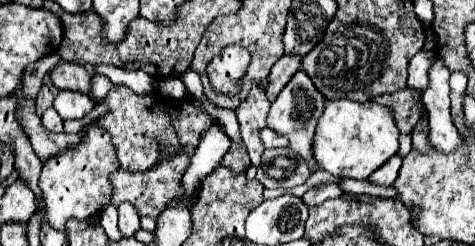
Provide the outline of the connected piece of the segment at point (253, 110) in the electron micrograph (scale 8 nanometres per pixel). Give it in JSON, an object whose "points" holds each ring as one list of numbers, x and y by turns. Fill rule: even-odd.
{"points":[[251,88,243,104,235,110,239,126,241,126,241,136,247,146,249,158,253,166,259,166,261,154,263,154,263,142,259,140,259,130,265,128,265,118,269,112,271,102,267,100,267,94,263,88]]}

